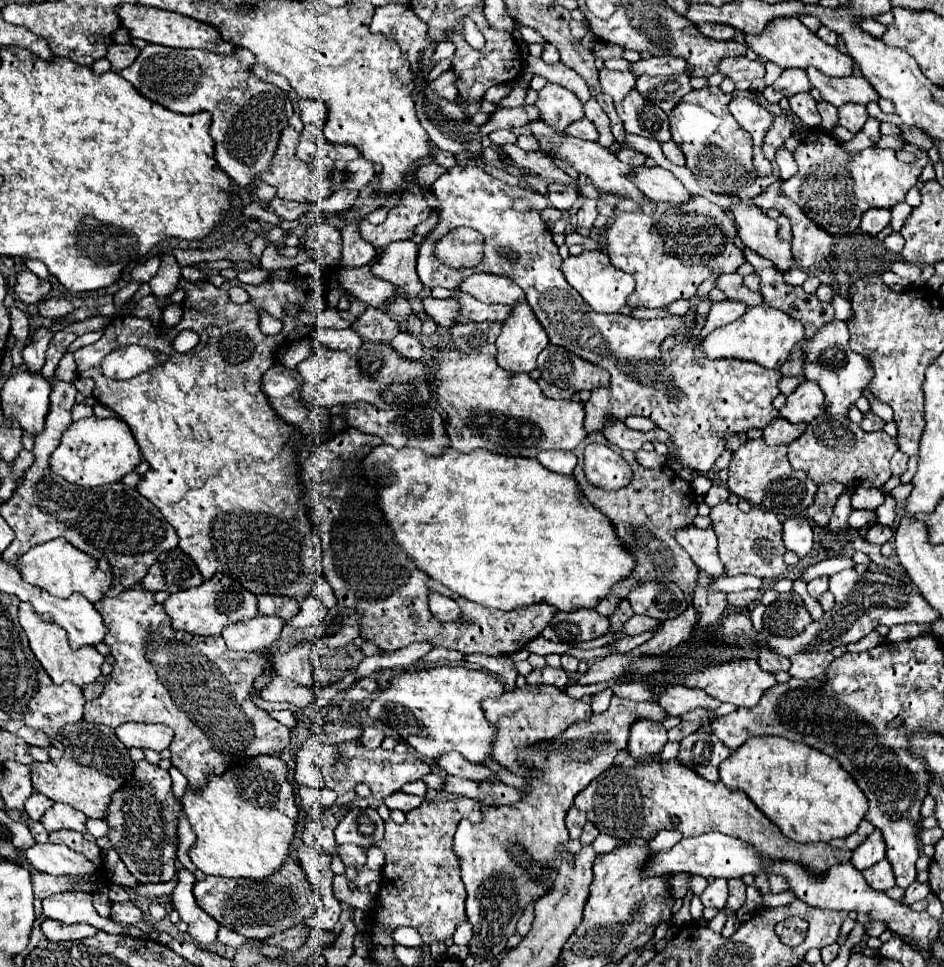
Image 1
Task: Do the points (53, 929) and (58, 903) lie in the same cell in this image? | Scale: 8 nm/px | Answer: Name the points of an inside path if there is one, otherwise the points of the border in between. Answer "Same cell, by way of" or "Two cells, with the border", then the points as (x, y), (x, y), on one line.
Two cells, with the border (47, 918), (53, 920), (60, 920), (65, 924), (76, 924), (86, 922), (89, 923), (91, 926), (98, 928), (100, 931)

